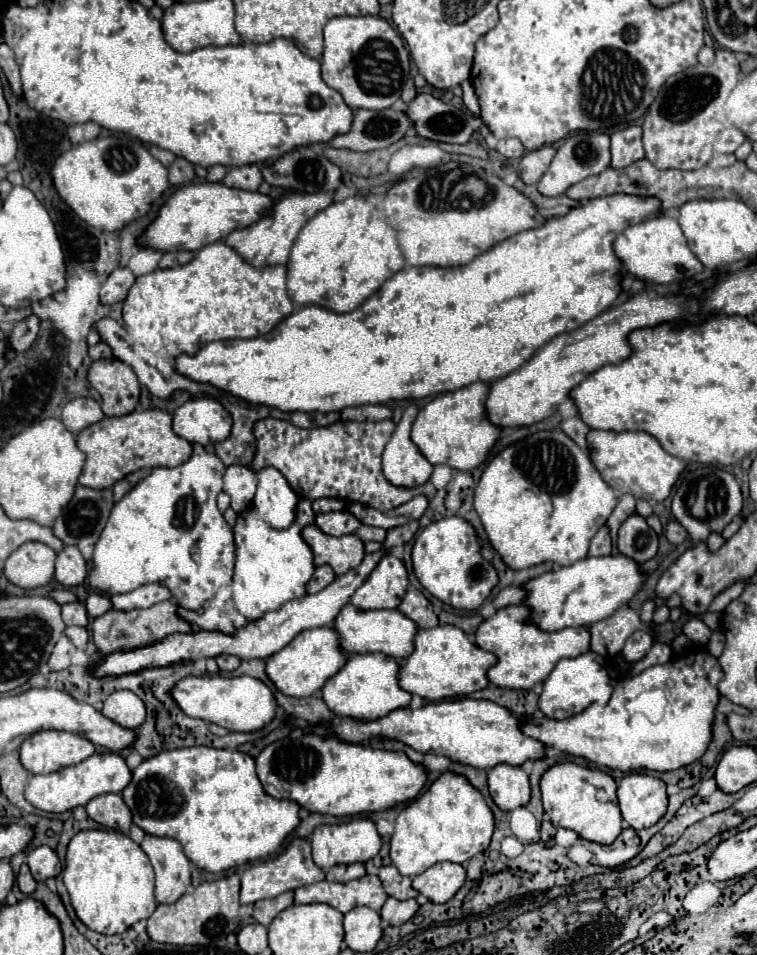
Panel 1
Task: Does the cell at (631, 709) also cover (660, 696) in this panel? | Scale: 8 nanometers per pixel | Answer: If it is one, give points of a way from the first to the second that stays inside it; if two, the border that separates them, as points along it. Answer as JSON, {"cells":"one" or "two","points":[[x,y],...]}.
{"cells":"one","points":[[645,704]]}

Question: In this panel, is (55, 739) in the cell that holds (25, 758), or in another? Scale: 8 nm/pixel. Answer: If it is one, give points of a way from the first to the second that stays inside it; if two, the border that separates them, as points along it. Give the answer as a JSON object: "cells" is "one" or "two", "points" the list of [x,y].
{"cells":"one","points":[[39,750]]}

